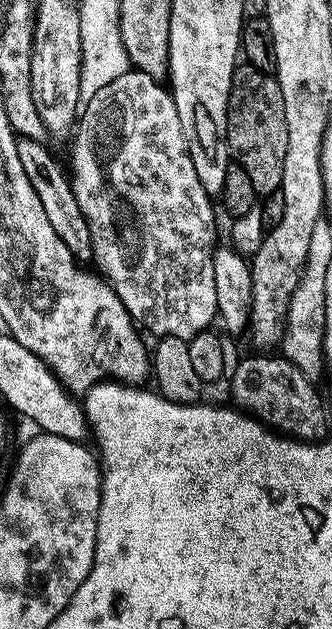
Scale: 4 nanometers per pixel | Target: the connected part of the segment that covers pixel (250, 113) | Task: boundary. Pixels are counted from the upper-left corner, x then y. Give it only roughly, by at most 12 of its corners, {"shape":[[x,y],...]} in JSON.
{"shape":[[246,62],[227,93],[230,159],[256,197],[282,189],[289,126],[274,75]]}

